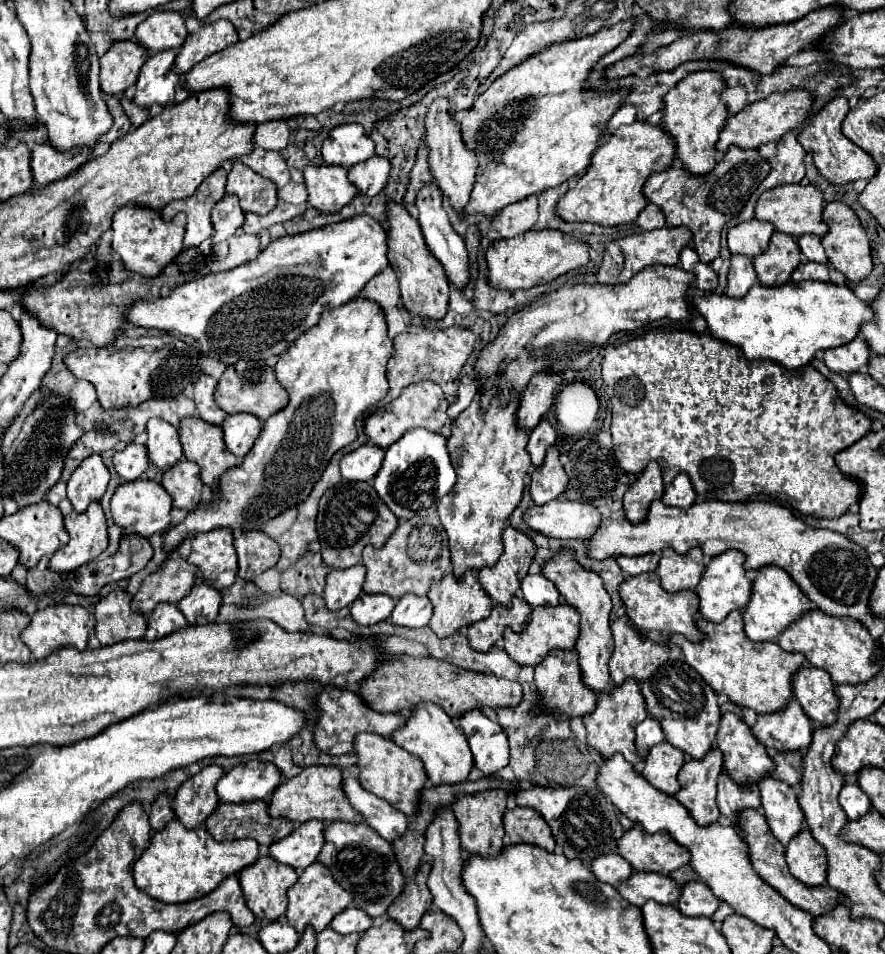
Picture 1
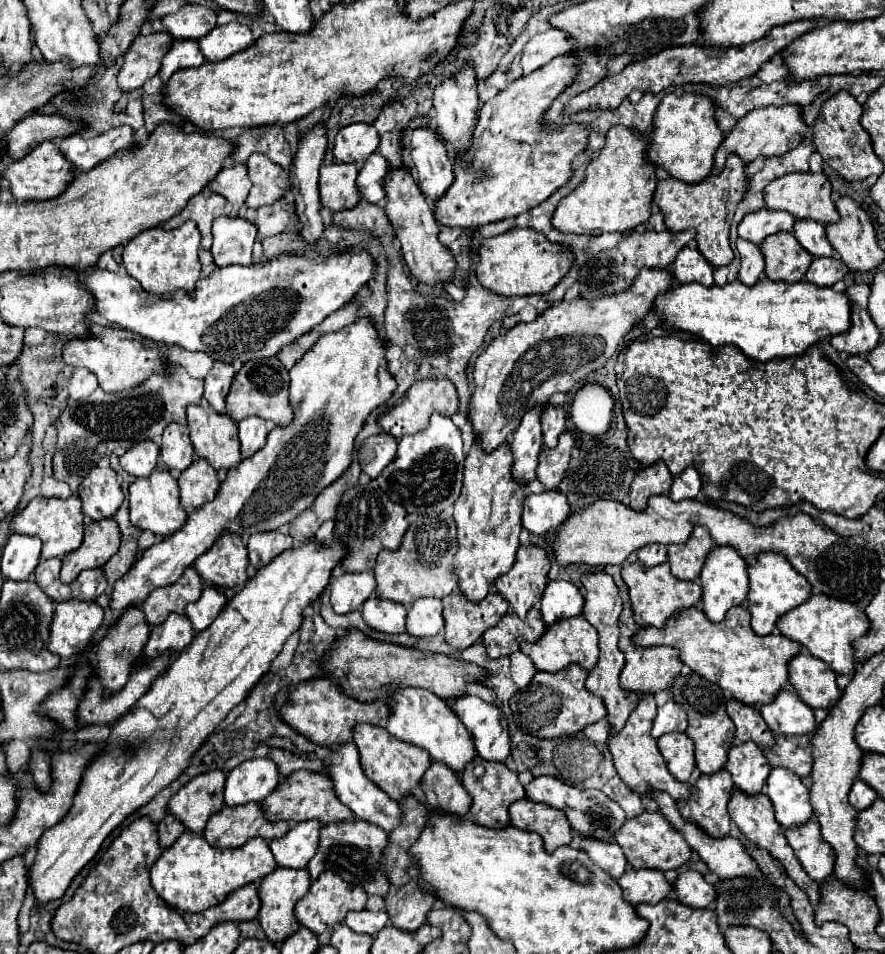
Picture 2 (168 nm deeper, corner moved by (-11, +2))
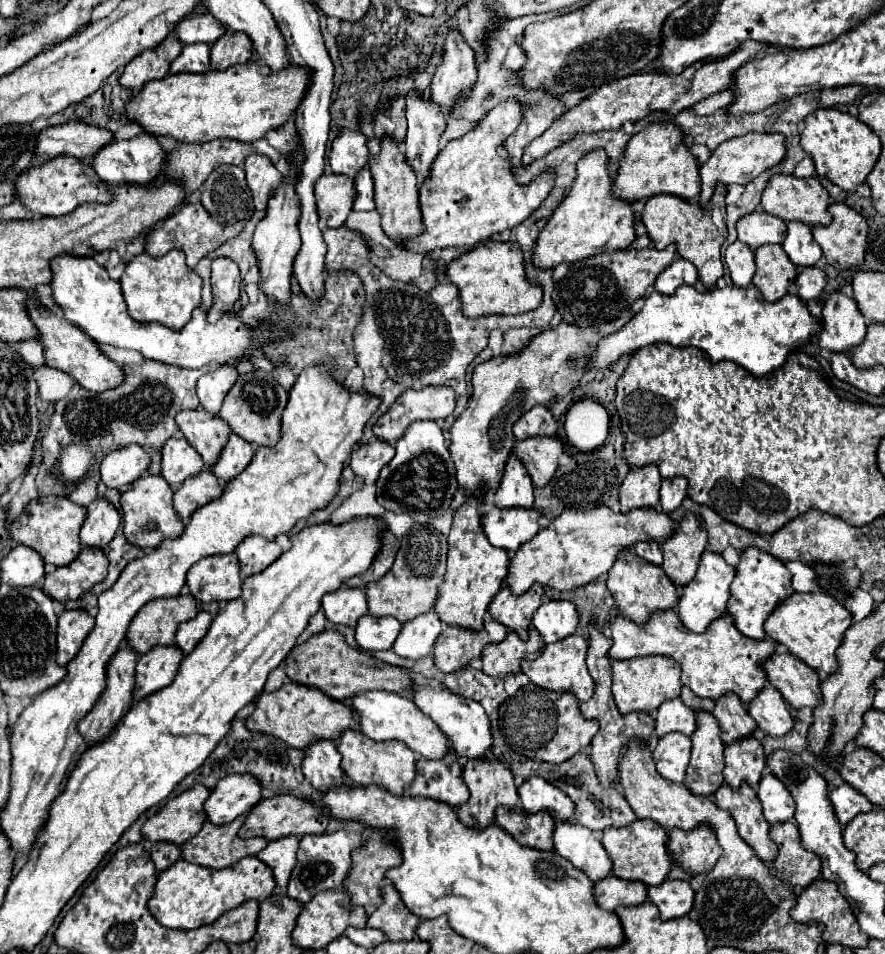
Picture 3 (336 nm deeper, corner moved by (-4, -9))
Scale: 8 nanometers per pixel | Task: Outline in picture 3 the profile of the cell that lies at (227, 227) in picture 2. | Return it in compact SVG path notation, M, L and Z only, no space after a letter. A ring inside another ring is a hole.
M216 258L212 262L212 294L214 304L208 312L208 322L220 320L226 312L232 312L238 302L240 270L230 258Z

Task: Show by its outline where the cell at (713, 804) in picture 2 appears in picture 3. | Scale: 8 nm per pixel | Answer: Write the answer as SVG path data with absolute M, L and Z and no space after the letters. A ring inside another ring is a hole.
M706 826L694 828L690 832L674 828L668 834L666 846L674 864L678 864L690 876L710 872L722 854L716 834L712 834L712 828L708 830Z

